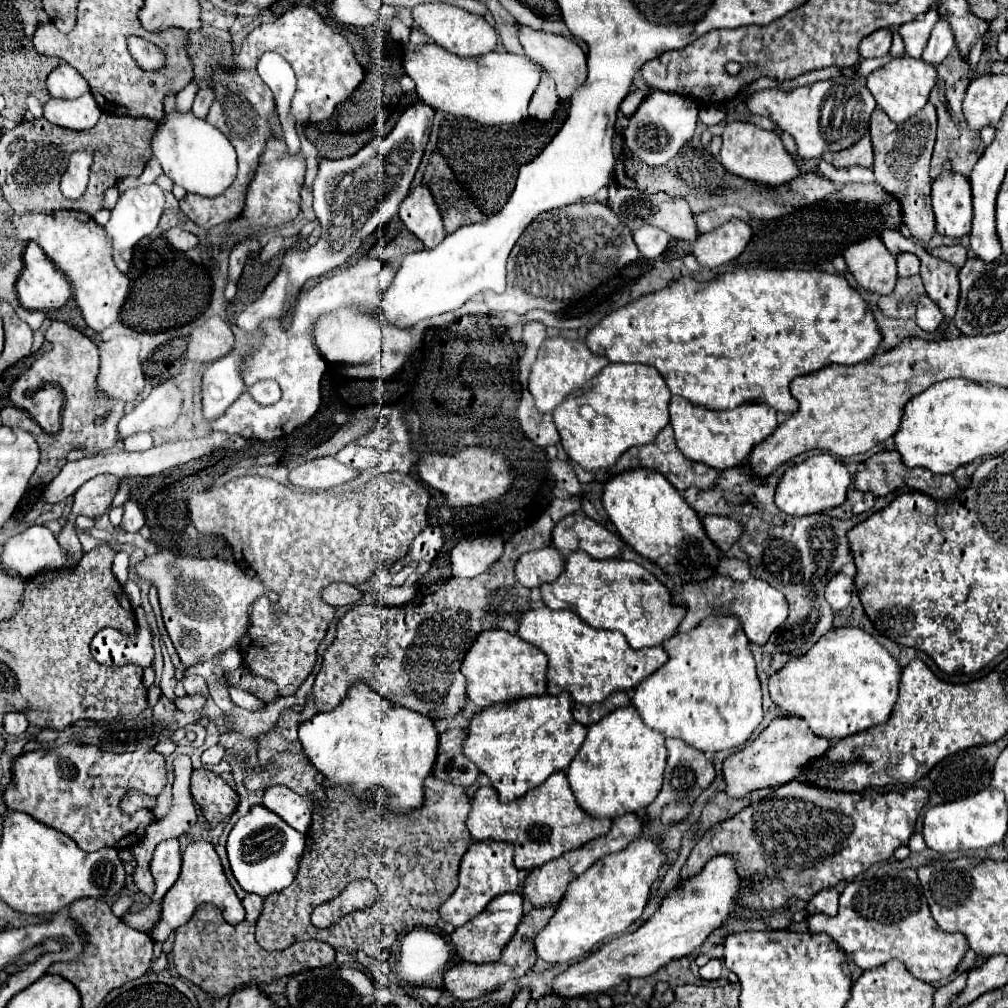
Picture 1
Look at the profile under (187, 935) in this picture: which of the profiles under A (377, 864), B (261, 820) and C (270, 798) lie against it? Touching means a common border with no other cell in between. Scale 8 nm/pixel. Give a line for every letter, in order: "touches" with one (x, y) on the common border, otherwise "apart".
A: touches (289, 945)
B: touches (257, 894)
C: apart

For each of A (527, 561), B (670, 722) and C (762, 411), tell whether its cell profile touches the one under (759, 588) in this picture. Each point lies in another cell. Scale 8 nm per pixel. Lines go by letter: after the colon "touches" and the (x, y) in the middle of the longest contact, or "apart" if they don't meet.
A: apart
B: touches (720, 614)
C: apart

